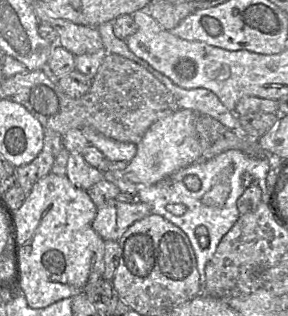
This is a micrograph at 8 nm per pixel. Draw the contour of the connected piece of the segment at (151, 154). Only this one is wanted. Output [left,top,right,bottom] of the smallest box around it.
[123,109,201,185]

